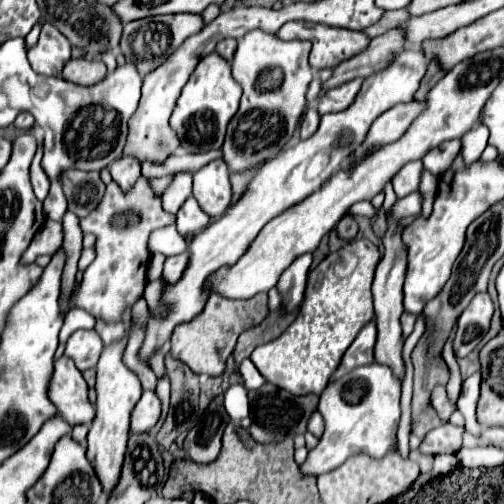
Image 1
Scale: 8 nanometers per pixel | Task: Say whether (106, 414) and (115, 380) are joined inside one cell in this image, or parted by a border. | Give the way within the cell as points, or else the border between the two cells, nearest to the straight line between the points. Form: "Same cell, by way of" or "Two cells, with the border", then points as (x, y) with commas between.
Same cell, by way of (106, 397)

